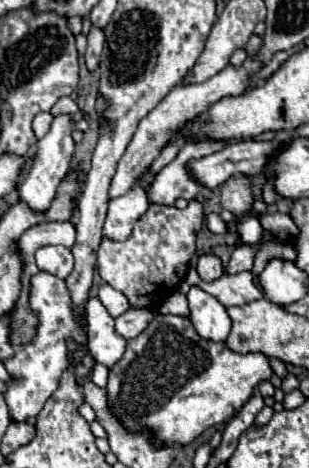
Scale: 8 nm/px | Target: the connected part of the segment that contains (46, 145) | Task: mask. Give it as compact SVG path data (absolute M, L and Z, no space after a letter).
M60 114L54 118L50 132L42 140L38 140L38 150L36 150L36 156L32 162L34 166L30 168L26 180L18 188L20 202L24 202L32 212L46 212L50 208L52 200L56 198L56 190L58 190L62 178L66 176L68 162L70 162L72 152L74 152L72 132L74 132L74 122L72 122L70 114Z

